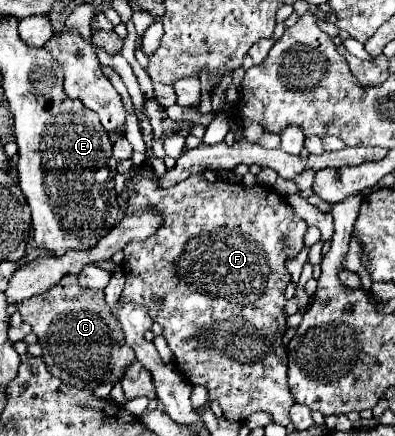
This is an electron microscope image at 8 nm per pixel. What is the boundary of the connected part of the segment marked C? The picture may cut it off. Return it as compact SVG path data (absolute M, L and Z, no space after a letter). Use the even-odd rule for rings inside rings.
M64 276L56 286L46 290L40 296L18 302L18 310L22 320L32 326L32 332L38 336L38 344L42 346L42 360L52 372L52 376L60 378L68 386L76 388L98 388L100 384L110 382L112 386L122 380L126 368L136 360L134 350L124 342L124 332L120 330L118 318L110 312L104 302L102 290L88 290L78 284L78 276Z

